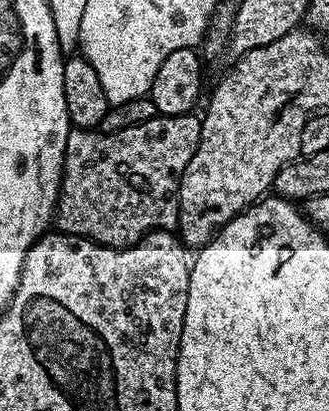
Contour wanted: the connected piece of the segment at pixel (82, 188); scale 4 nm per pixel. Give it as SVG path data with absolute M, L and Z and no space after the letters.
M197 114L155 115L140 125L119 131L71 130L62 158L59 204L66 203L66 224L61 234L79 235L105 247L133 247L152 231L174 231L178 226L178 186L192 153L200 141L201 118Z

